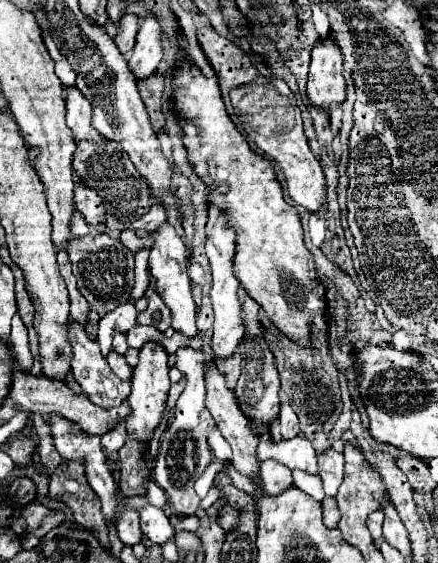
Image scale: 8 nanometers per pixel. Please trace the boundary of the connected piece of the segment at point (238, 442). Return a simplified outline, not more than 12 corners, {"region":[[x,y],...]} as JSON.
{"region":[[206,368],[206,408],[232,446],[232,466],[258,478],[260,432],[226,378]]}

